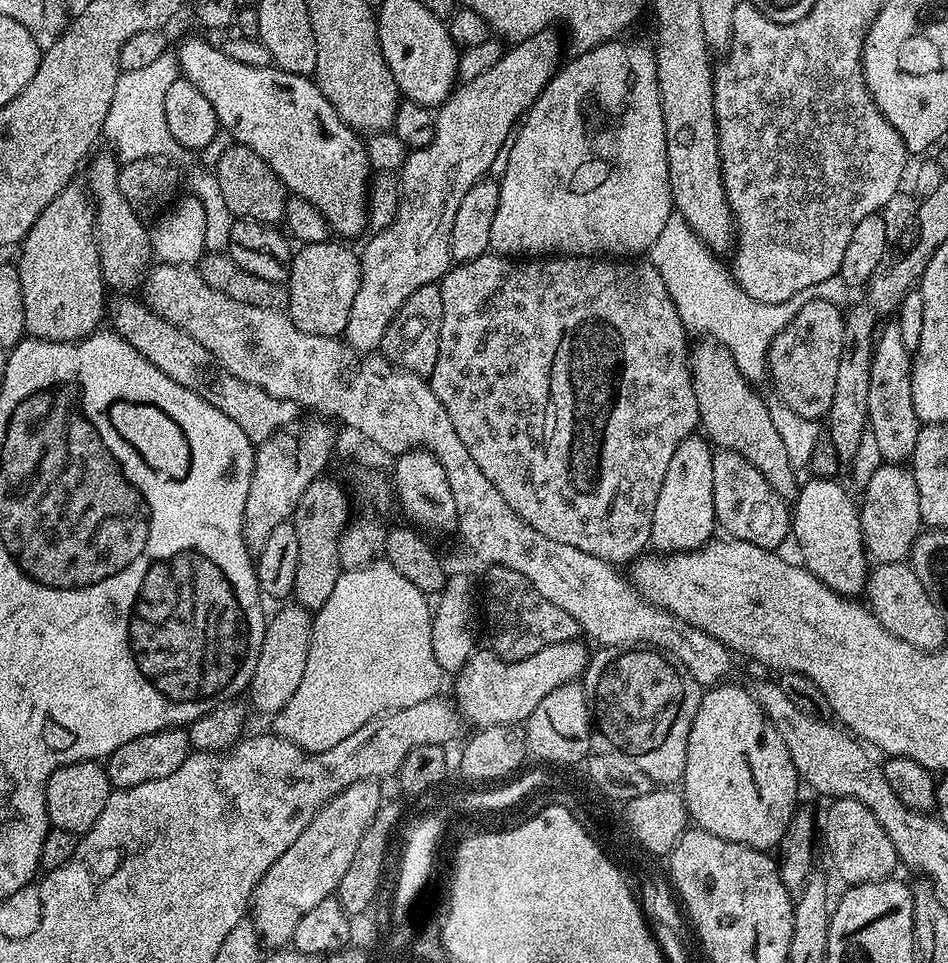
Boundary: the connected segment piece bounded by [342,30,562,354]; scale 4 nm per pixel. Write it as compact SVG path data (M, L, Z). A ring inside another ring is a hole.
M556 30L539 32L513 43L504 56L498 58L498 62L494 62L490 70L486 70L486 74L463 81L452 95L435 109L436 125L430 146L411 149L398 173L400 205L394 222L386 230L375 233L371 237L373 240L365 246L364 252L359 253L360 289L354 298L354 306L350 306L350 318L346 322L346 330L342 333L347 347L353 353L375 353L380 347L386 326L392 321L402 302L406 302L406 298L410 298L410 294L414 294L418 286L437 283L448 271L453 263L450 226L454 226L454 214L458 214L462 197L469 192L470 186L474 186L491 173L488 171L491 170L492 163L496 159L501 159L518 121L540 97L542 90L551 82L561 64L559 34Z

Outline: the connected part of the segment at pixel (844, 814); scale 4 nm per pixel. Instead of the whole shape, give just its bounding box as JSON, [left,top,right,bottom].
[822,798,898,886]

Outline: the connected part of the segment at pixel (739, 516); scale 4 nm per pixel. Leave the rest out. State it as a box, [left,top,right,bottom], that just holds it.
[712,451,792,550]

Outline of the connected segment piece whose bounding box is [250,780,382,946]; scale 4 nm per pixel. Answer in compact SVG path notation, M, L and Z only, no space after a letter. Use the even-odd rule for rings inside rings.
M363 780L339 792L312 819L310 826L298 834L294 846L290 846L290 850L286 850L286 854L266 870L250 905L251 923L265 945L287 945L302 914L314 910L318 902L329 899L337 891L346 870L350 870L350 861L358 850L358 842L362 842L362 834L366 834L381 806L380 787L375 780Z

